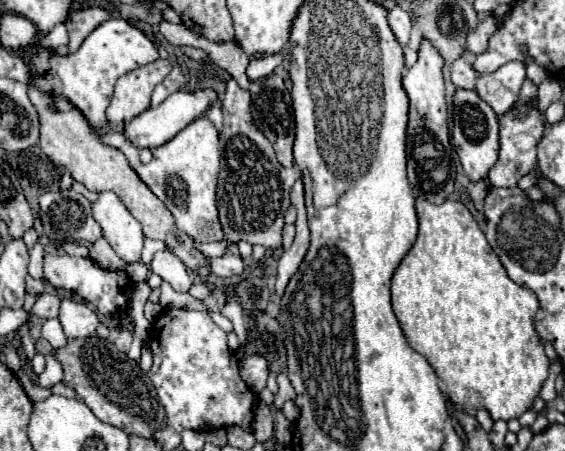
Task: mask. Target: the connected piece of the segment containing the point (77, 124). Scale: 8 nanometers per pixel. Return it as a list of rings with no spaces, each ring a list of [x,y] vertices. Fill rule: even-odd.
[[[32,82],[28,84],[28,96],[30,102],[34,104],[38,118],[40,118],[40,150],[58,166],[64,166],[72,178],[80,184],[84,184],[88,190],[94,192],[104,192],[110,190],[114,192],[122,204],[128,208],[128,212],[142,224],[144,228],[144,236],[146,238],[158,238],[158,240],[166,240],[172,248],[172,252],[196,274],[200,274],[204,280],[208,280],[208,268],[204,268],[204,264],[200,264],[200,260],[204,260],[204,254],[196,250],[196,242],[190,236],[184,236],[184,232],[180,232],[172,220],[172,214],[168,212],[168,208],[164,208],[164,204],[158,200],[158,196],[138,178],[136,170],[128,164],[126,156],[112,146],[102,144],[102,140],[98,136],[92,134],[92,128],[88,126],[86,118],[72,108],[70,112],[58,112],[52,110],[52,96],[48,92],[38,90]]]

